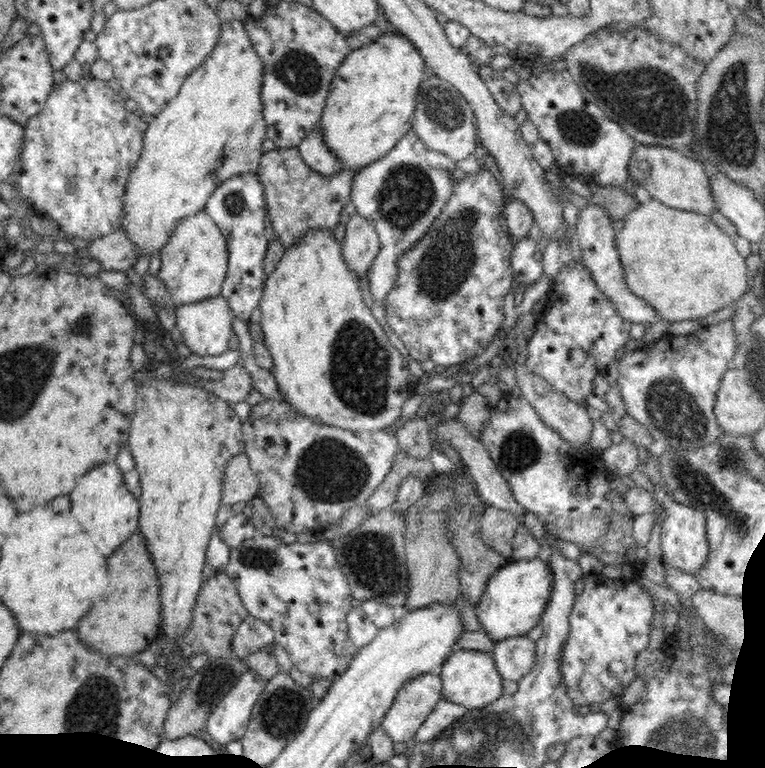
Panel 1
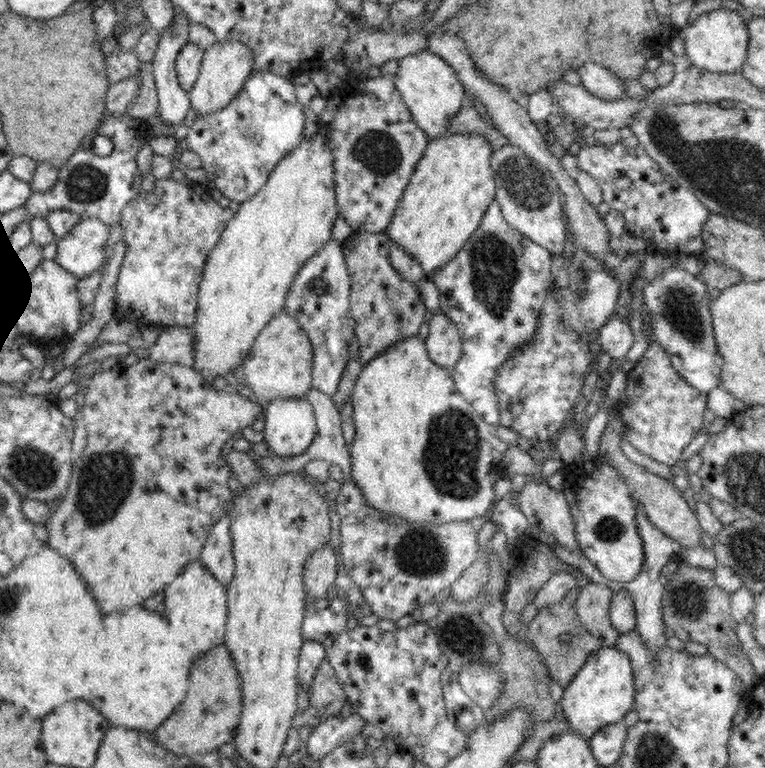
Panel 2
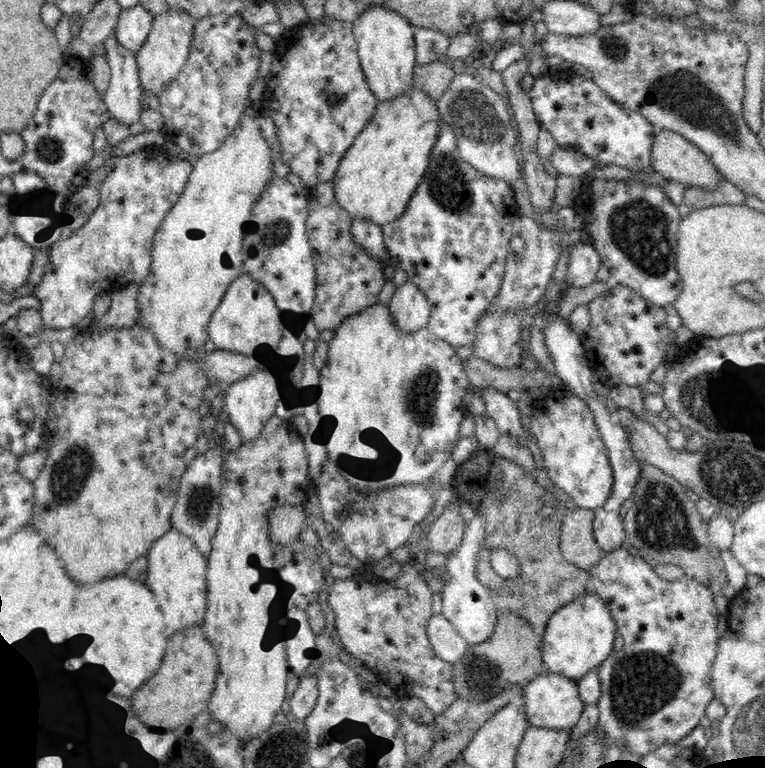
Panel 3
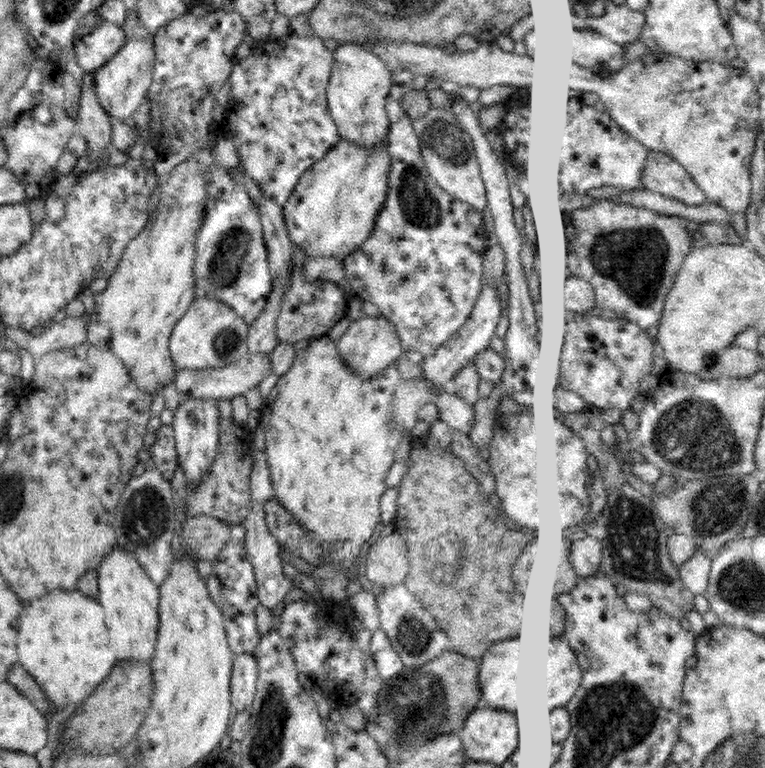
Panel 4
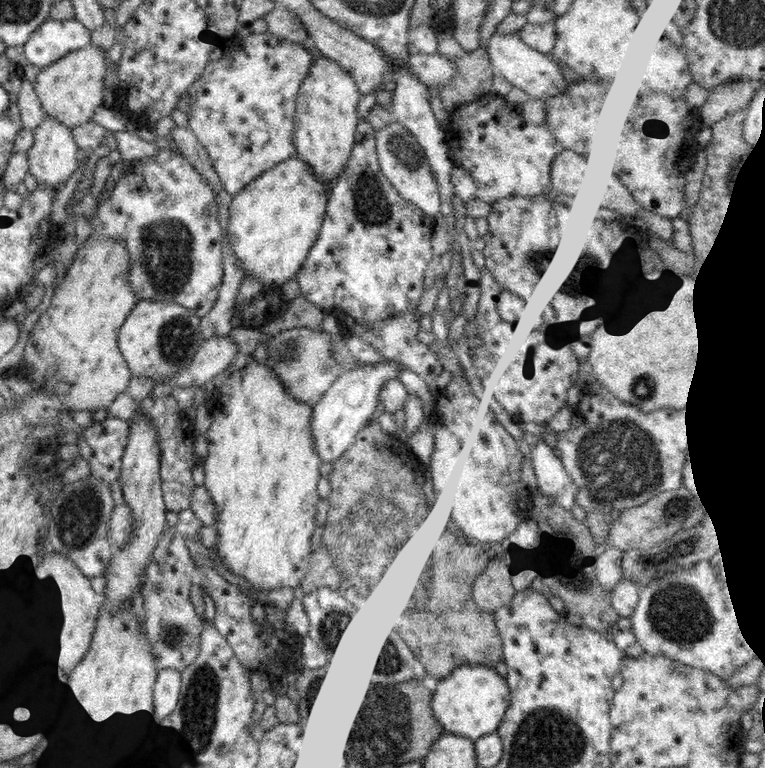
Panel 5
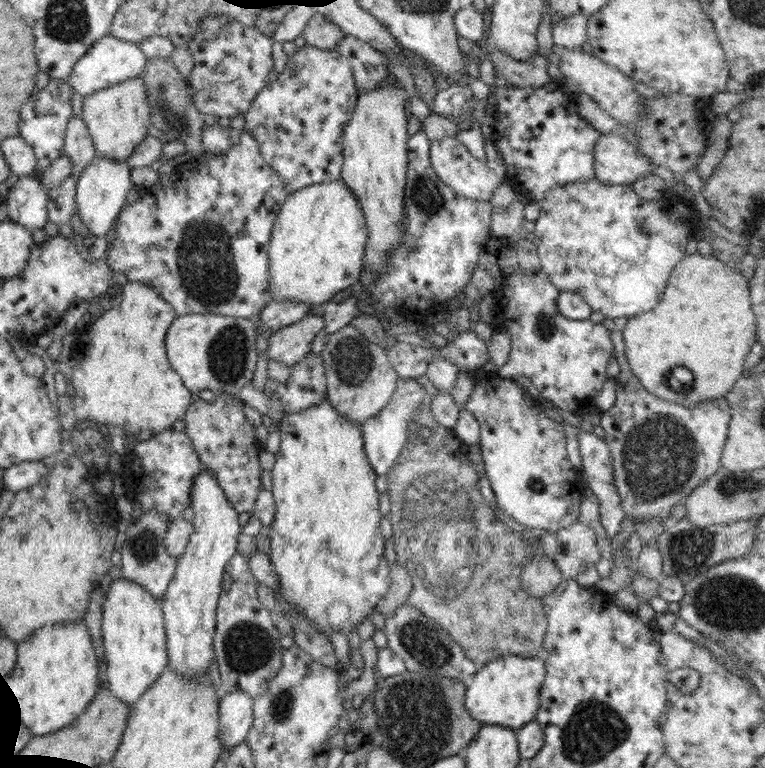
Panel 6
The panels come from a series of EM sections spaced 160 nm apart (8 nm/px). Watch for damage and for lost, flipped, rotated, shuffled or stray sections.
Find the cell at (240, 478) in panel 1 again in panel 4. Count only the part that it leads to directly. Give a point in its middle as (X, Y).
(205, 537)

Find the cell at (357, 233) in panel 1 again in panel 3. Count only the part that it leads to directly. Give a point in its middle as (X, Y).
(409, 307)

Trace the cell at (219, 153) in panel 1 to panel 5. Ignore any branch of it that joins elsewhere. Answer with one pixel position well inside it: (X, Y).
(74, 344)

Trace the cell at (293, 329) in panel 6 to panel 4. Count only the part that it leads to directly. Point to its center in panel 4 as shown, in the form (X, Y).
(237, 379)

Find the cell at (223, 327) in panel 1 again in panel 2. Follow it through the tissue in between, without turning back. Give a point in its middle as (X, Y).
(290, 426)

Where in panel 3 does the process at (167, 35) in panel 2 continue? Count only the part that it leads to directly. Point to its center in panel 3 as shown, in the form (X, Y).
(124, 99)

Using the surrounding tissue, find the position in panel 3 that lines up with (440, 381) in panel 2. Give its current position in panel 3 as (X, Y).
(411, 321)

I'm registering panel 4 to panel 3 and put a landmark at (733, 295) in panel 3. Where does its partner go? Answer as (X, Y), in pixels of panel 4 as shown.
(729, 331)

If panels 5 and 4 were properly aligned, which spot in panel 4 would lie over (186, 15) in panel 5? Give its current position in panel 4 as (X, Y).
(215, 23)

